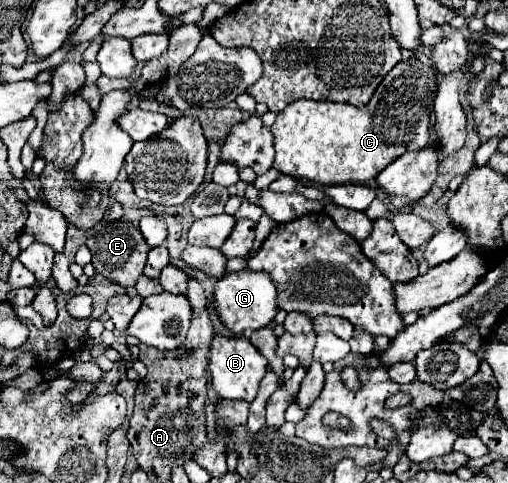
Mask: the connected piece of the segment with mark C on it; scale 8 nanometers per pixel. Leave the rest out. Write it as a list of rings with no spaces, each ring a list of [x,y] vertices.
[[[410,56],[408,60],[398,62],[386,78],[376,88],[376,94],[370,98],[368,106],[336,104],[336,102],[314,102],[314,100],[296,100],[278,112],[276,122],[272,124],[274,134],[274,168],[282,174],[290,174],[300,180],[310,180],[316,184],[346,184],[358,182],[364,184],[374,180],[390,162],[404,154],[404,150],[420,150],[430,140],[430,110],[436,96],[438,78],[436,70],[424,64],[420,58]]]

